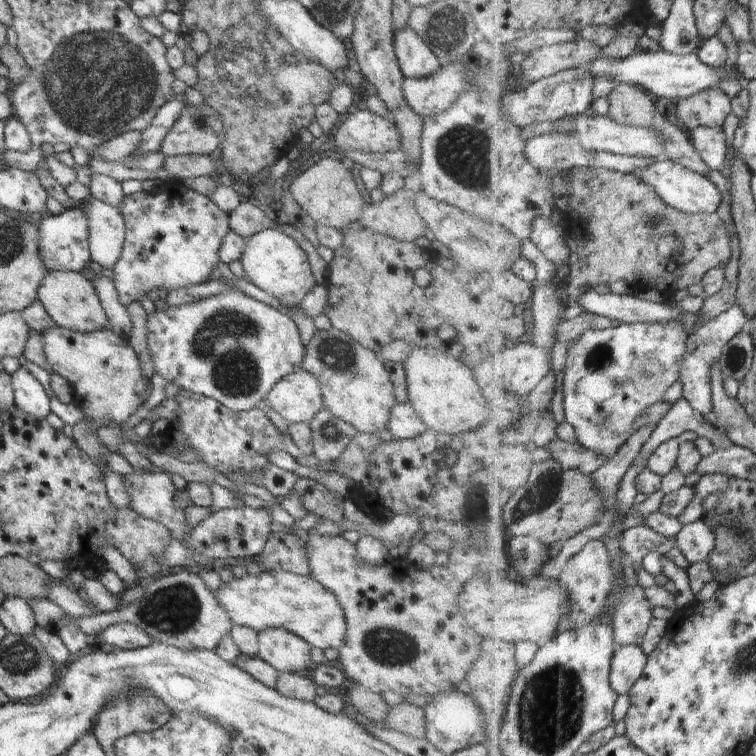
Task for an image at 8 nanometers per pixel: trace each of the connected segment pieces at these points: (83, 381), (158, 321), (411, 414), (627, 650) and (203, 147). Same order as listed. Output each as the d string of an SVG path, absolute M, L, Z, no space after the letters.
M110 326L104 327L103 329L96 329L95 331L88 331L88 332L80 332L80 331L71 331L62 327L52 327L51 329L48 329L44 333L41 334L42 336L42 342L44 345L44 352L46 357L46 363L50 364L49 367L53 368L55 372L60 374L60 376L63 376L70 382L71 388L74 391L75 396L75 402L77 403L77 406L80 407L80 410L84 412L84 414L87 416L88 420L91 422L96 423L96 420L100 419L108 419L113 422L116 422L122 426L123 424L127 424L130 416L144 404L144 402L147 400L147 398L150 396L152 392L152 383L150 379L147 379L142 375L142 368L140 367L140 361L138 361L138 355L136 354L136 351L129 345L129 342L126 342L122 337L119 337L111 328Z
M240 290L236 292L226 291L221 295L209 297L202 301L196 302L190 305L183 305L179 307L169 307L167 310L157 311L154 315L148 315L148 348L150 348L150 354L154 362L155 373L162 374L168 382L173 382L184 389L197 395L202 395L216 400L220 404L223 404L230 411L249 411L256 407L261 408L264 404L265 396L270 392L270 389L286 375L292 374L292 372L301 368L303 358L305 357L305 348L303 347L299 328L296 323L285 314L282 314L280 310L272 308L270 305L257 301L248 295L244 295L244 292Z
M408 401L398 403L393 408L387 429L398 439L413 439L426 432L428 428L422 422L416 409Z
M640 645L618 646L612 667L611 683L623 697L629 697L635 684L644 676L649 655Z
M208 103L186 104L159 150L166 157L209 155L224 142L225 132L219 112Z

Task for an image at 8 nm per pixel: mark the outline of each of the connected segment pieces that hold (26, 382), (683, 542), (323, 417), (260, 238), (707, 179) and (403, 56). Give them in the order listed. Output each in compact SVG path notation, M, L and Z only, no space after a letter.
M23 366L11 374L14 404L28 416L45 419L50 411L50 400L42 384Z
M706 518L688 523L677 536L679 550L686 558L686 564L707 561L716 550L717 536L715 529Z
M324 408L309 425L313 432L312 453L325 463L334 463L357 433L354 426Z
M282 228L264 229L248 237L246 242L247 247L240 259L246 278L283 305L295 307L317 284L306 253Z
M663 157L651 167L641 171L636 170L632 174L640 175L647 183L650 183L670 206L687 213L716 213L724 200L721 188L710 176L694 172L691 168L674 162L672 159Z
M407 24L399 31L394 30L393 37L399 67L405 77L425 77L441 68L442 62L410 25Z

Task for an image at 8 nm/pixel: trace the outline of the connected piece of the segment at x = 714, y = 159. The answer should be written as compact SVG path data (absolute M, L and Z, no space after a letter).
M699 126L691 130L693 142L701 152L709 167L714 171L720 171L726 166L726 154L728 153L728 138L722 127Z

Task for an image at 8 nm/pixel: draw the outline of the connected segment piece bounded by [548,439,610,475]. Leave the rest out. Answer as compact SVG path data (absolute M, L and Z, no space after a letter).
M555 440L548 446L552 458L559 460L567 469L576 469L583 473L593 475L609 461L609 456L584 446L580 441L568 443Z

